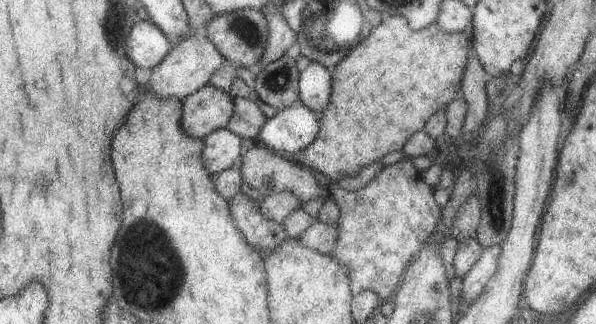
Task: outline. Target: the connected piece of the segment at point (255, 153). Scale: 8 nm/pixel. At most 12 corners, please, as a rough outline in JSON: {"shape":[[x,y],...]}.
{"shape":[[263,145],[243,153],[243,183],[261,195],[317,201],[315,173]]}

